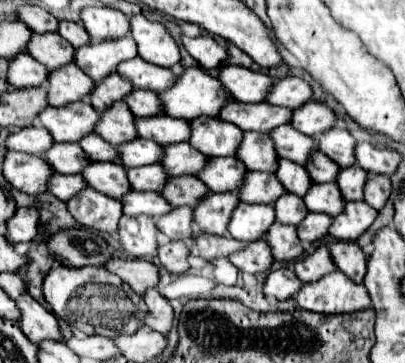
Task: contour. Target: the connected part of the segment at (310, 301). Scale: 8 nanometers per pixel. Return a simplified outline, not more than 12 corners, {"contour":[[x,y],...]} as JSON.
{"contour":[[343,272],[305,284],[297,304],[319,314],[371,306],[363,284]]}

